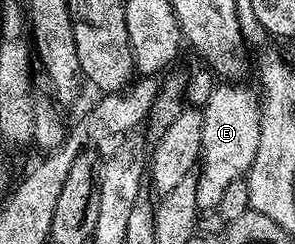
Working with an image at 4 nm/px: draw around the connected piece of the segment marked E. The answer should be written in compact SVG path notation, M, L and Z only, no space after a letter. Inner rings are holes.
M218 84L208 97L206 105L201 107L204 120L204 138L202 140L202 157L196 170L196 204L199 211L218 209L220 198L227 191L228 184L234 180L246 178L251 164L256 160L256 150L260 145L261 108L260 98L242 84Z

